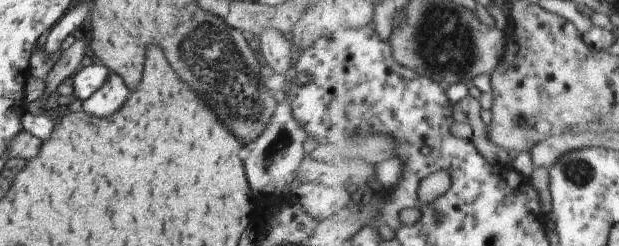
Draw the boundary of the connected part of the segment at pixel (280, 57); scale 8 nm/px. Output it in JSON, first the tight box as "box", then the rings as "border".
{"box":[260,29,291,76],"border":[[[275,29],[263,31],[260,35],[260,58],[264,64],[269,64],[276,74],[285,76],[285,72],[291,68],[291,41]]]}

